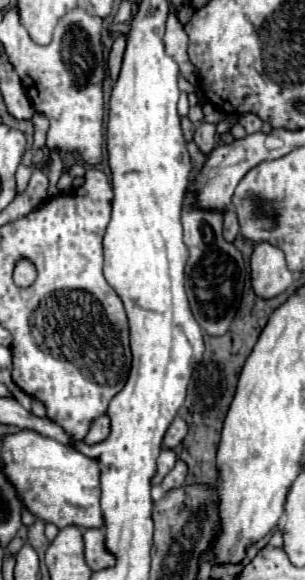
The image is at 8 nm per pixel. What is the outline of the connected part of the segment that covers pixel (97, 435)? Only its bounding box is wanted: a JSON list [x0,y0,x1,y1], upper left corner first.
[84,415,110,445]

